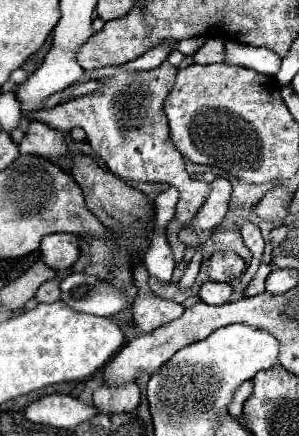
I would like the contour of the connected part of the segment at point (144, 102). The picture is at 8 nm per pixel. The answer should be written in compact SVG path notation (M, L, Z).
M167 63L159 65L153 71L117 73L109 79L101 79L103 87L95 93L81 99L71 99L67 103L59 103L53 109L33 111L29 117L35 121L43 121L59 131L83 127L87 133L87 141L91 143L95 153L107 163L107 169L113 175L135 183L169 183L177 187L183 197L188 197L188 200L178 201L175 215L177 221L182 224L191 222L195 231L213 231L223 223L227 215L231 183L229 179L217 177L211 183L210 191L209 183L187 175L183 157L169 139L169 125L163 113L163 103L175 83L175 75L177 69Z

